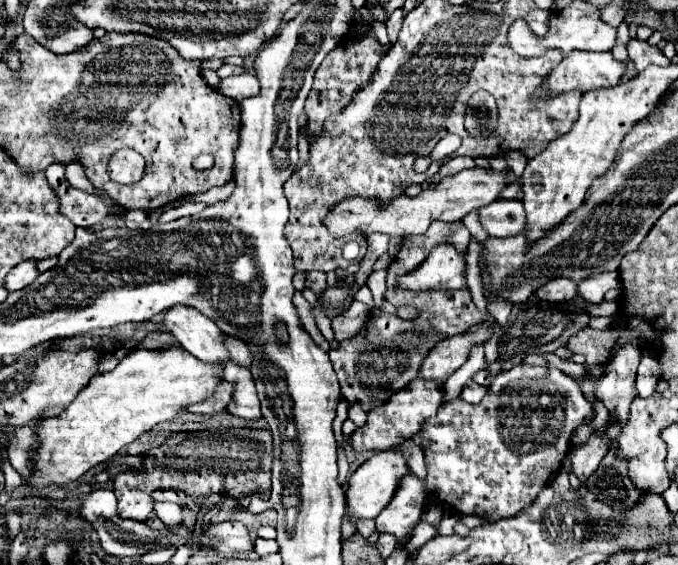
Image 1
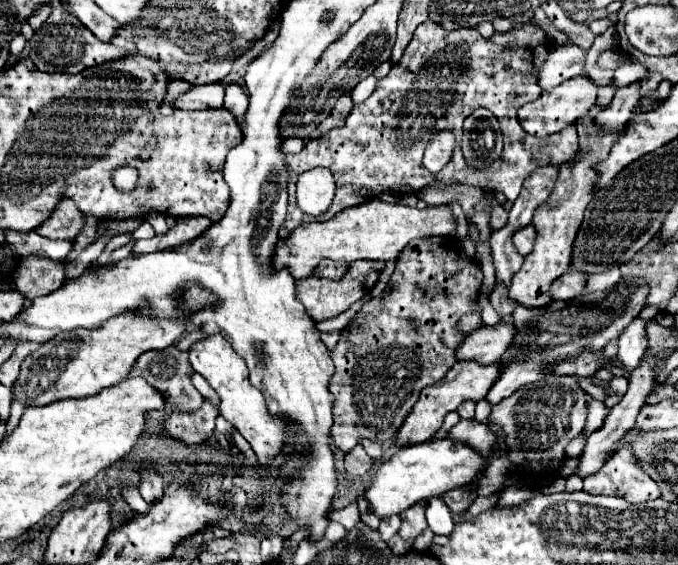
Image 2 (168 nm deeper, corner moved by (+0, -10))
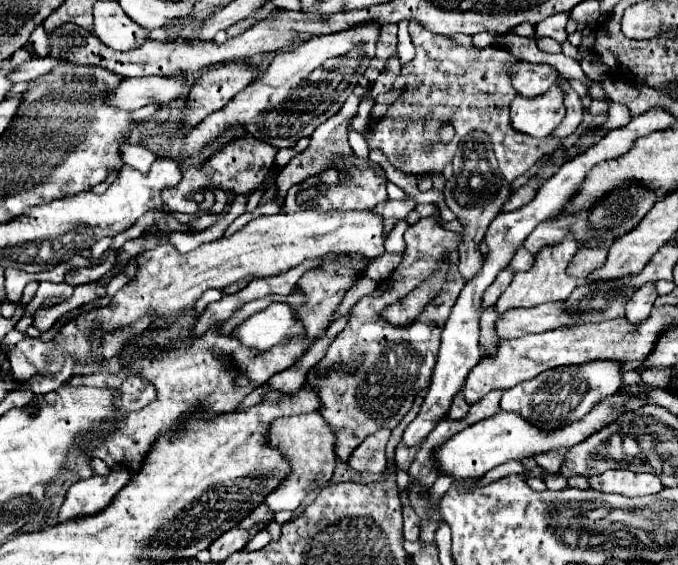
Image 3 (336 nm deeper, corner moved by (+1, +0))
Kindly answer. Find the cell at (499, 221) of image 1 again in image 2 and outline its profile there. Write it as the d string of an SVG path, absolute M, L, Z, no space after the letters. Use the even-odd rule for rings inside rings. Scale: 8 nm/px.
M532 224L526 226L526 228L522 228L522 230L518 230L518 232L514 234L514 246L518 248L518 252L520 252L522 256L528 256L528 254L532 252L534 240L536 240L536 228L534 228Z

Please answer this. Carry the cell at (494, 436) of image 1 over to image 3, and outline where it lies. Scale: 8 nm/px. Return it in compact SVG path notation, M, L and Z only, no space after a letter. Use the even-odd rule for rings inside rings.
M597 360L577 366L559 366L541 372L537 378L521 382L501 396L501 408L507 412L517 412L527 422L545 432L563 428L565 424L577 422L587 416L597 402L605 396L613 396L621 386L621 366L611 360Z

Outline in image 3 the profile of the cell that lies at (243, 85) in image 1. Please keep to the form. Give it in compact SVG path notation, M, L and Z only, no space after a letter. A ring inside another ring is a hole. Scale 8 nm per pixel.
M149 76L149 78L125 78L121 86L107 98L109 104L123 110L137 110L145 104L169 104L177 98L185 98L191 86L185 76Z

